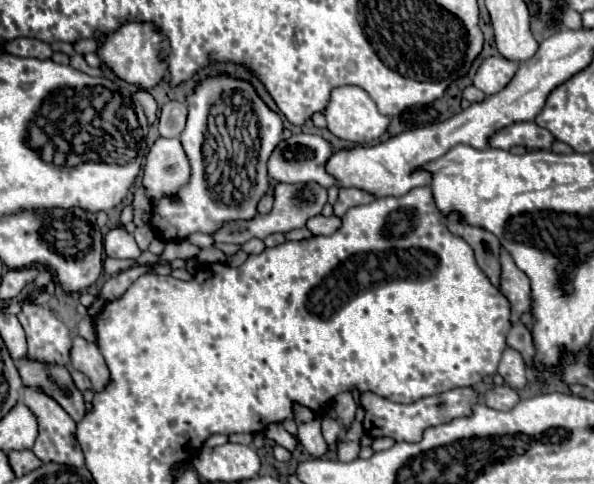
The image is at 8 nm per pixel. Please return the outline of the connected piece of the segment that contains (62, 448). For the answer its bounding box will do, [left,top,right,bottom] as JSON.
[22,387,84,467]

